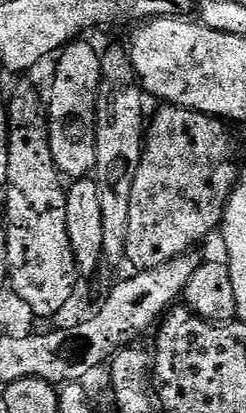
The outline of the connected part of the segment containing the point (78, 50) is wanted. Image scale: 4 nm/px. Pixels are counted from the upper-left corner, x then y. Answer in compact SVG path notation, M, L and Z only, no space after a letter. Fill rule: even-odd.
M85 37L65 44L56 56L57 68L53 71L49 95L47 91L51 157L62 176L70 180L86 178L95 165L95 121L101 84L101 56L102 52L96 51Z

